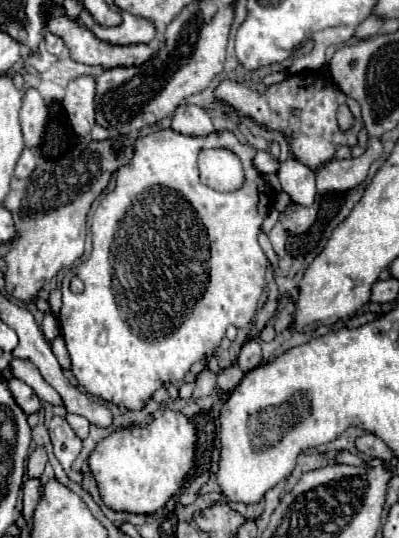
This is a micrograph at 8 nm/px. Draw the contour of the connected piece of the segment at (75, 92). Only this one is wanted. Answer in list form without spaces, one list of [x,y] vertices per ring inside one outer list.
[[[80,76],[68,84],[64,108],[68,112],[68,120],[74,128],[74,134],[84,138],[90,134],[94,120],[94,90],[96,82],[92,76]]]

